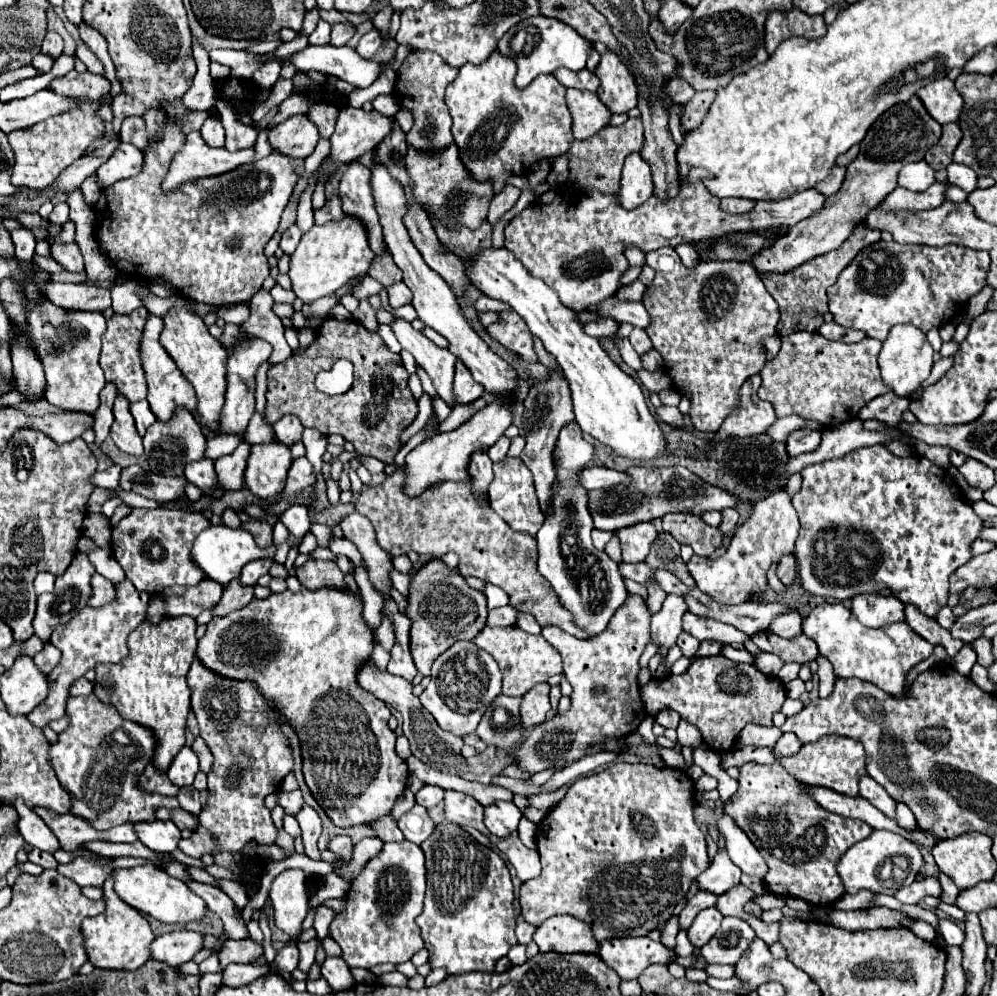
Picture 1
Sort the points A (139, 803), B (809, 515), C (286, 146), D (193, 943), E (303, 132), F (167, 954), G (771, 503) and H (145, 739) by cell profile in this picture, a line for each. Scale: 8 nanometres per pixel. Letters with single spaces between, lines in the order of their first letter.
A H
B
C E
D F
G

